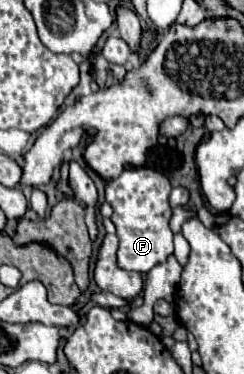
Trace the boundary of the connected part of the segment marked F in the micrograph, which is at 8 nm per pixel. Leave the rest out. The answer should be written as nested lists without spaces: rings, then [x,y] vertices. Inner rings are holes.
[[[127,168],[121,176],[109,180],[105,200],[113,206],[113,224],[119,238],[117,266],[147,274],[155,264],[163,262],[173,252],[173,234],[169,230],[169,178],[151,168]]]

